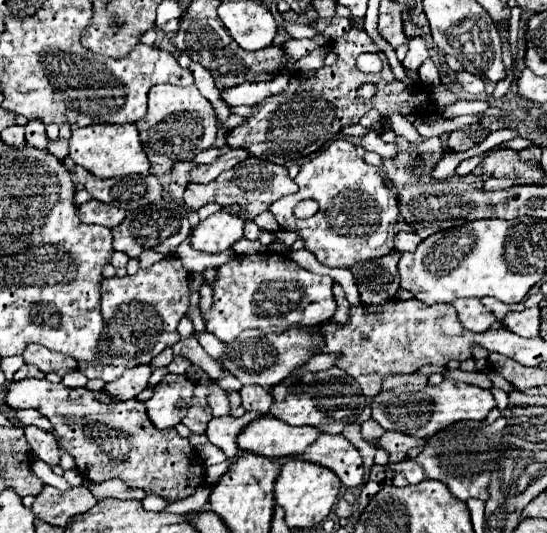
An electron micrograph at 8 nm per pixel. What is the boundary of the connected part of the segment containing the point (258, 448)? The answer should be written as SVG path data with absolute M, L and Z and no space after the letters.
M266 414L242 430L238 446L240 450L268 458L286 458L312 446L318 434L322 432L314 430L314 426L286 426L286 422L278 422L278 418L270 418L270 414Z

